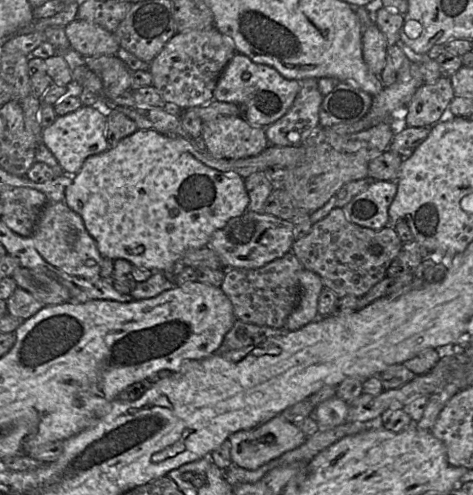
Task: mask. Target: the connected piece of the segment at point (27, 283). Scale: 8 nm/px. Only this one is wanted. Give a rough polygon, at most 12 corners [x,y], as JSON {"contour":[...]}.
{"contour":[[18,267],[11,276],[46,305],[71,300],[46,274]]}

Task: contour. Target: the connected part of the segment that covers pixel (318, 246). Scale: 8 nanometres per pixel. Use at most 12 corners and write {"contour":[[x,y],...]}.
{"contour":[[335,207],[292,252],[338,298],[386,277],[402,245]]}

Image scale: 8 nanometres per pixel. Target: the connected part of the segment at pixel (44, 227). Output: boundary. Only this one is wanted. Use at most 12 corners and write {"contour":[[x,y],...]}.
{"contour":[[48,203],[33,238],[49,264],[101,277],[103,257],[81,216]]}

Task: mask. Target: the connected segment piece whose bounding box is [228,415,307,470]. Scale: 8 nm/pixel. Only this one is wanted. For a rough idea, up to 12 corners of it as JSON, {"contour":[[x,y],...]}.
{"contour":[[277,415],[231,434],[231,461],[255,470],[306,438]]}

